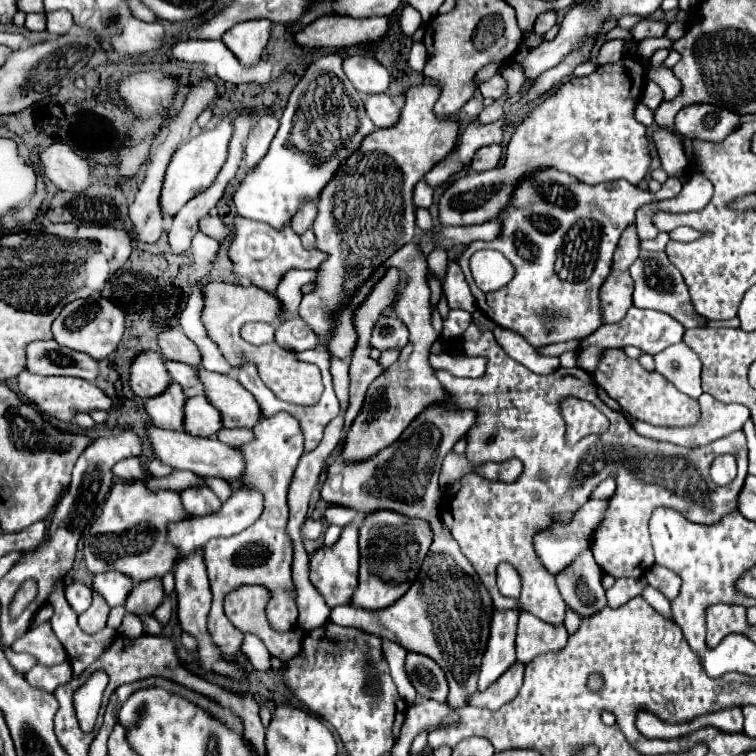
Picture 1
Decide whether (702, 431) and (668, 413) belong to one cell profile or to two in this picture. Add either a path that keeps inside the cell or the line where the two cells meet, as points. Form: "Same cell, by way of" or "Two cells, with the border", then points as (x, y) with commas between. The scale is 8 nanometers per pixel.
Two cells, with the border (627, 416), (635, 417), (655, 426), (689, 427), (697, 424), (701, 419), (698, 399)

